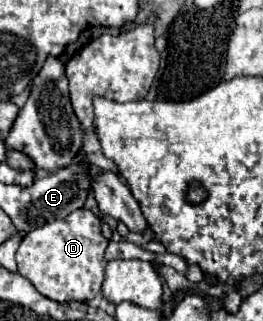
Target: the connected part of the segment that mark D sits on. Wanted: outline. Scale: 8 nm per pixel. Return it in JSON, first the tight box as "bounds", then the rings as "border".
{"bounds":[16,209,108,301],"border":[[[78,209],[64,219],[46,223],[44,227],[30,231],[22,239],[16,251],[18,273],[52,301],[90,301],[100,293],[102,287],[106,247],[108,241],[100,231],[100,219],[88,209]]]}

